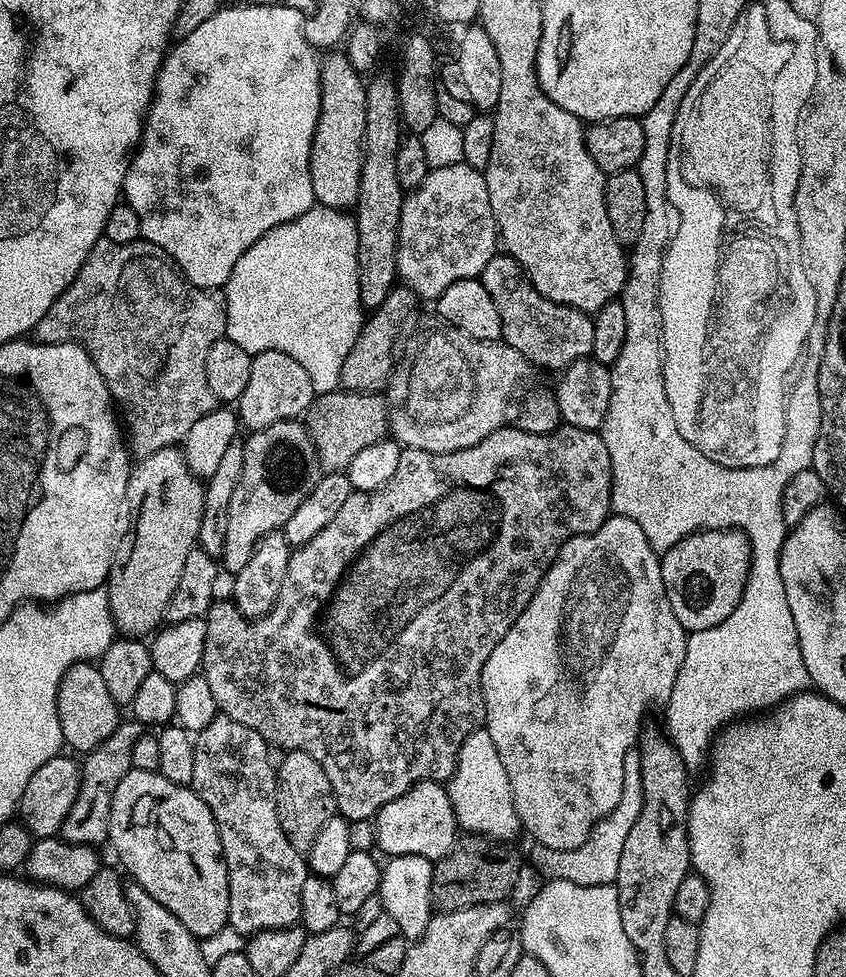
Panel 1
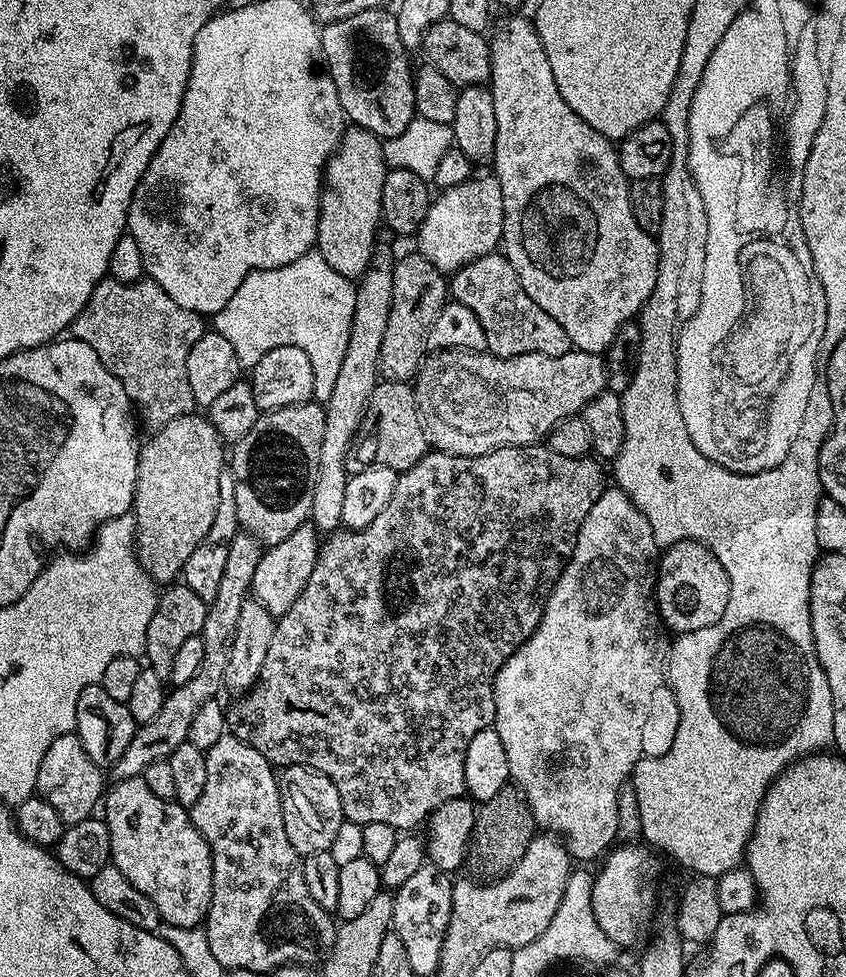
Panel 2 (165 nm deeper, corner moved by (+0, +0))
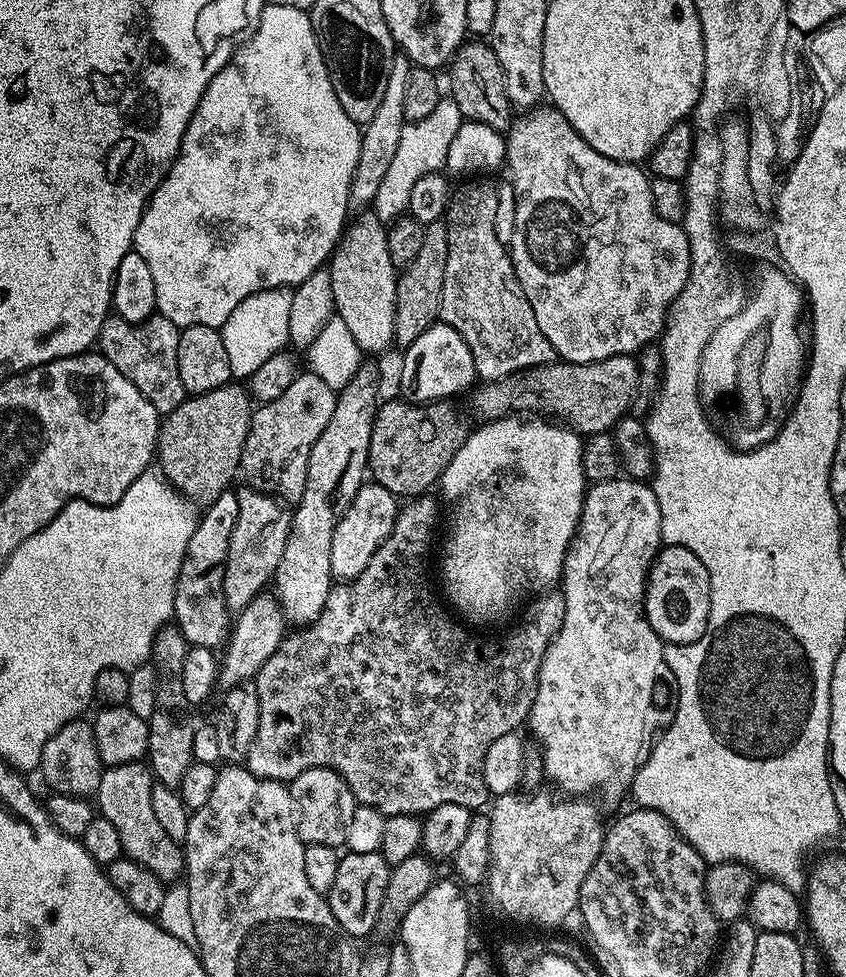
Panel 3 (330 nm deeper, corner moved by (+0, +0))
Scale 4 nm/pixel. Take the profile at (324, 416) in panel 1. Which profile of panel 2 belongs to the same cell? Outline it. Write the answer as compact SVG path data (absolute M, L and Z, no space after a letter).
M381 379L370 394L370 402L346 454L346 470L351 474L384 464L399 474L410 470L429 450L428 435L416 405L415 387L408 382Z

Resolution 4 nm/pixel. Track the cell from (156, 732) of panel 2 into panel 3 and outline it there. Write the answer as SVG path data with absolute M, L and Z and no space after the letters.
M251 486L237 487L238 522L234 522L234 534L230 534L230 554L224 563L222 590L226 606L230 610L245 608L254 598L269 587L270 581L282 562L282 550L286 550L286 538L290 534L292 512L285 501Z

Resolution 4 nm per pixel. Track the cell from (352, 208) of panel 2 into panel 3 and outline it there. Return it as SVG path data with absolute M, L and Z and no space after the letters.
M371 210L360 212L345 227L327 270L333 286L335 315L346 322L361 353L384 352L388 347L393 347L398 268L390 254L385 221L379 220Z

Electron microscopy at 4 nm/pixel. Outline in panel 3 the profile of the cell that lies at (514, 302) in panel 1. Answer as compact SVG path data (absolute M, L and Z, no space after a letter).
M468 178L463 181L464 184L460 189L451 193L448 202L448 211L446 213L446 223L449 234L449 254L447 255L445 281L442 283L442 298L439 319L443 323L448 324L454 330L458 330L458 334L462 334L462 338L466 342L466 346L470 346L470 354L474 358L474 366L476 367L476 375L484 382L499 382L508 376L515 376L524 371L525 368L536 368L539 364L550 364L557 359L556 351L550 346L550 342L546 342L546 334L542 334L542 330L538 330L538 318L534 318L534 310L530 306L530 302L526 298L526 294L522 290L522 286L518 282L518 274L512 265L512 257L509 249L498 240L498 234L495 233L495 215L498 211L499 190L495 183L488 178Z

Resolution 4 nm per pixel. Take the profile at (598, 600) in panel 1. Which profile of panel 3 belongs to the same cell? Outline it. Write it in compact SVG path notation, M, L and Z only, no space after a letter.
M617 478L615 480L601 480L593 483L585 491L584 505L580 515L580 524L576 528L576 536L568 546L568 553L562 561L562 591L566 602L566 618L562 622L562 630L553 638L552 644L546 650L542 660L536 693L532 709L528 715L527 727L532 727L531 735L540 744L544 752L545 768L544 775L549 781L557 784L555 787L561 793L572 798L584 798L588 792L596 792L604 788L608 796L625 795L626 789L631 785L633 776L636 775L638 759L636 755L640 752L640 743L644 740L644 727L648 724L648 711L652 708L652 695L656 692L656 675L664 664L666 645L659 634L650 626L647 614L644 613L644 585L648 583L648 570L652 567L656 553L662 547L660 531L662 530L662 514L658 510L658 498L654 490L642 480L631 478Z

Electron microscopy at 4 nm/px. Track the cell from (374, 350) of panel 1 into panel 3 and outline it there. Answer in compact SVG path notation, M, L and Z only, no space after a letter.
M441 219L425 225L421 249L409 264L403 267L395 290L395 343L402 348L413 344L414 339L437 321L441 308L442 283L445 281L449 234L447 223Z

